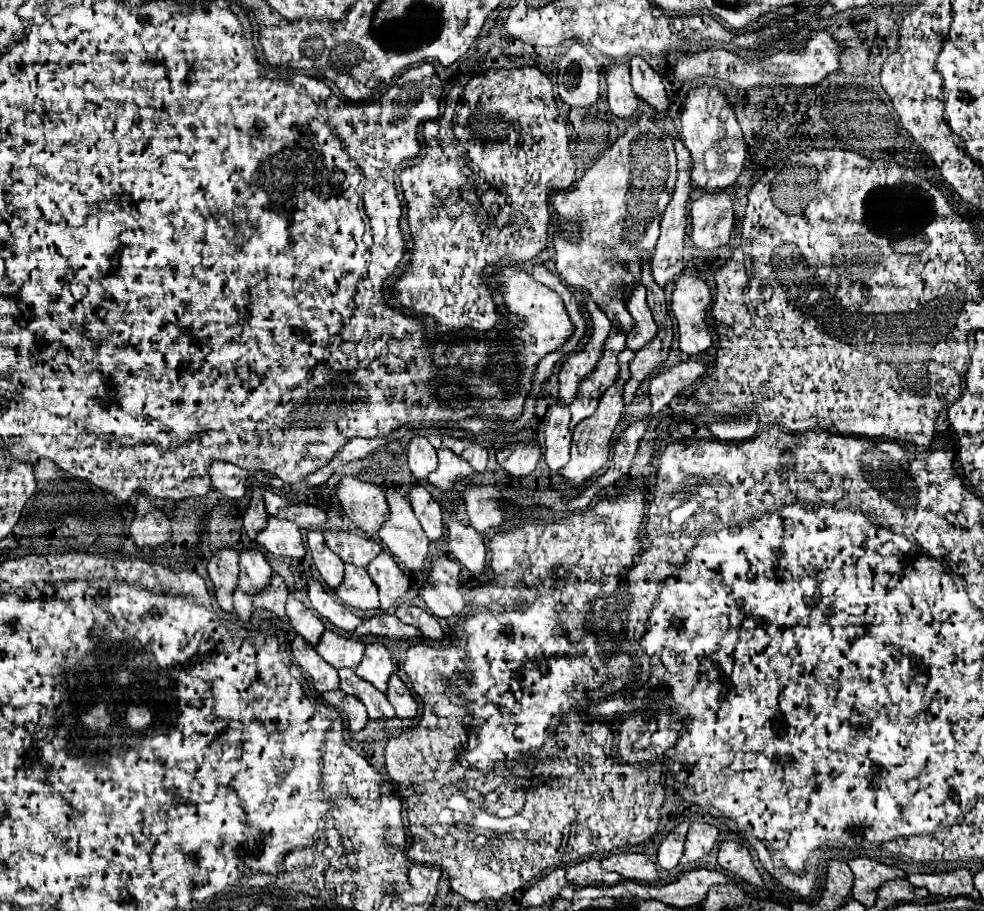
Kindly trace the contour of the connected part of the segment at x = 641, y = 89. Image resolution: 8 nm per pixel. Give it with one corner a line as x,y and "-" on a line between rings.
634,57
630,61
630,69
632,69
632,89
636,91
636,95
656,111
658,119
666,119
670,101
660,75
640,57

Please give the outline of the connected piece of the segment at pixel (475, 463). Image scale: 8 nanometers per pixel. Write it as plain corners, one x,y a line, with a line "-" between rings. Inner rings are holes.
428,437
428,441
432,443
432,447
446,447
452,453
460,455
462,459
466,459
474,471
482,473
486,469
486,461
488,461
488,453
480,443
472,443
468,439
452,439
452,437

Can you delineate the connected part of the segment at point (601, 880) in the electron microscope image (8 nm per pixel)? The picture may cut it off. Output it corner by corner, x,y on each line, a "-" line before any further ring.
584,859
576,865
570,865
566,869
566,879
568,883
576,887
588,887
588,885
616,885
620,881
620,875
600,871
600,861
598,859

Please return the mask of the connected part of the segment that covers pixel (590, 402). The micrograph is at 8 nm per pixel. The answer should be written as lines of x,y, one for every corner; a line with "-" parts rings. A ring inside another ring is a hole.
612,329
610,337
606,339
604,355
602,355
596,371
580,383
578,397
570,405
570,415
572,415
570,431
574,431
576,423
580,423
582,419
588,419
596,411
600,395
604,395
604,391
616,381
616,375
620,371
618,355
624,347
626,347
626,337
622,333
618,333
616,329

